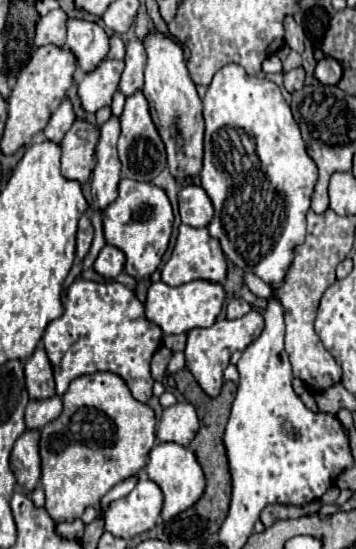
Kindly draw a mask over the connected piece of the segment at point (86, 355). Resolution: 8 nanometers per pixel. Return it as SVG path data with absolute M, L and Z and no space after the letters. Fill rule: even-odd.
M76 279L66 293L62 317L48 323L42 343L54 367L56 395L64 395L70 381L80 375L94 371L118 373L130 387L132 395L146 403L152 397L152 375L150 359L160 347L162 329L146 319L144 305L138 301L134 291L112 281L96 283Z

